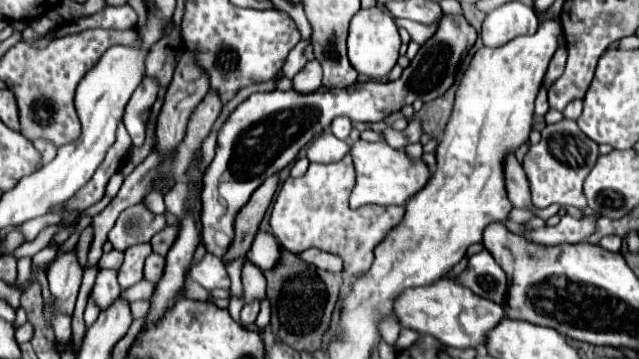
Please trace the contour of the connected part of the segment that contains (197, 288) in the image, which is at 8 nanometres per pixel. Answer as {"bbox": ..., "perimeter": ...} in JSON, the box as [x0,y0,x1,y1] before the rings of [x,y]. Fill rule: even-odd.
{"bbox":[185,281,209,301],"perimeter":[[[189,281],[186,284],[185,296],[193,300],[206,301],[209,298],[209,292],[199,284]]]}

